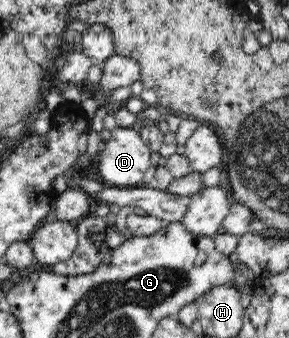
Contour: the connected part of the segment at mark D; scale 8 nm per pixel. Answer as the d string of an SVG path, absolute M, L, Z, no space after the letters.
M116 126L105 143L105 149L95 157L100 180L118 188L140 187L143 185L144 173L152 165L151 152L139 134L138 126Z

